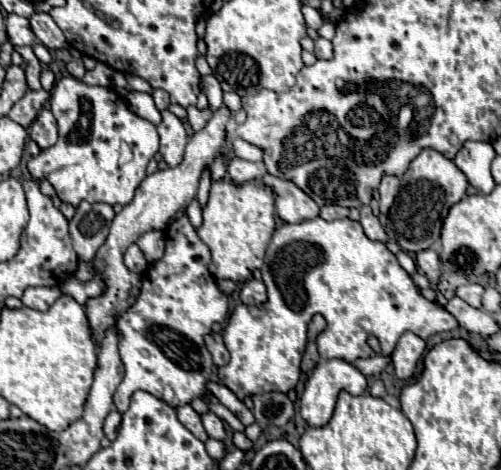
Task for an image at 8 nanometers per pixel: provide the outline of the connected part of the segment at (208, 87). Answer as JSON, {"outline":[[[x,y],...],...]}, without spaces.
{"outline":[[[202,76],[202,92],[208,96],[210,108],[218,110],[222,106],[222,88],[214,76]]]}

